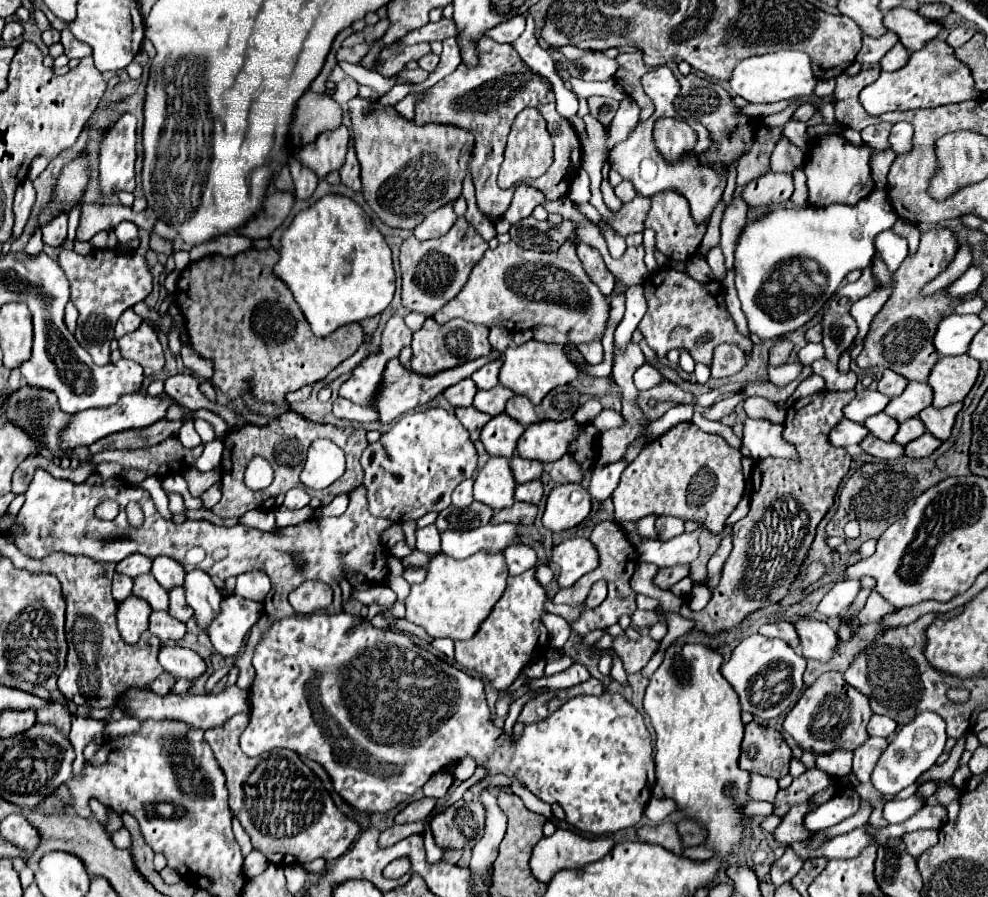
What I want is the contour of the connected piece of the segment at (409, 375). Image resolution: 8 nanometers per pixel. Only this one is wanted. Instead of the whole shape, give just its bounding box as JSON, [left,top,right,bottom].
[378,351,500,423]

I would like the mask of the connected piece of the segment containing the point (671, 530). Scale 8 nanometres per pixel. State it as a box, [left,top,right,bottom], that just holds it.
[656,517,684,541]

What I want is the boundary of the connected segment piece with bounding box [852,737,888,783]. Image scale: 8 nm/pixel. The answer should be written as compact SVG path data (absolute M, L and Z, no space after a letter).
M870 737L864 745L860 745L854 751L854 773L860 783L870 783L872 769L876 767L876 761L880 759L880 753L888 747L888 739L882 737Z

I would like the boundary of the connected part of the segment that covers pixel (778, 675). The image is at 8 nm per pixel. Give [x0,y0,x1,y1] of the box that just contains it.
[722,633,806,719]

